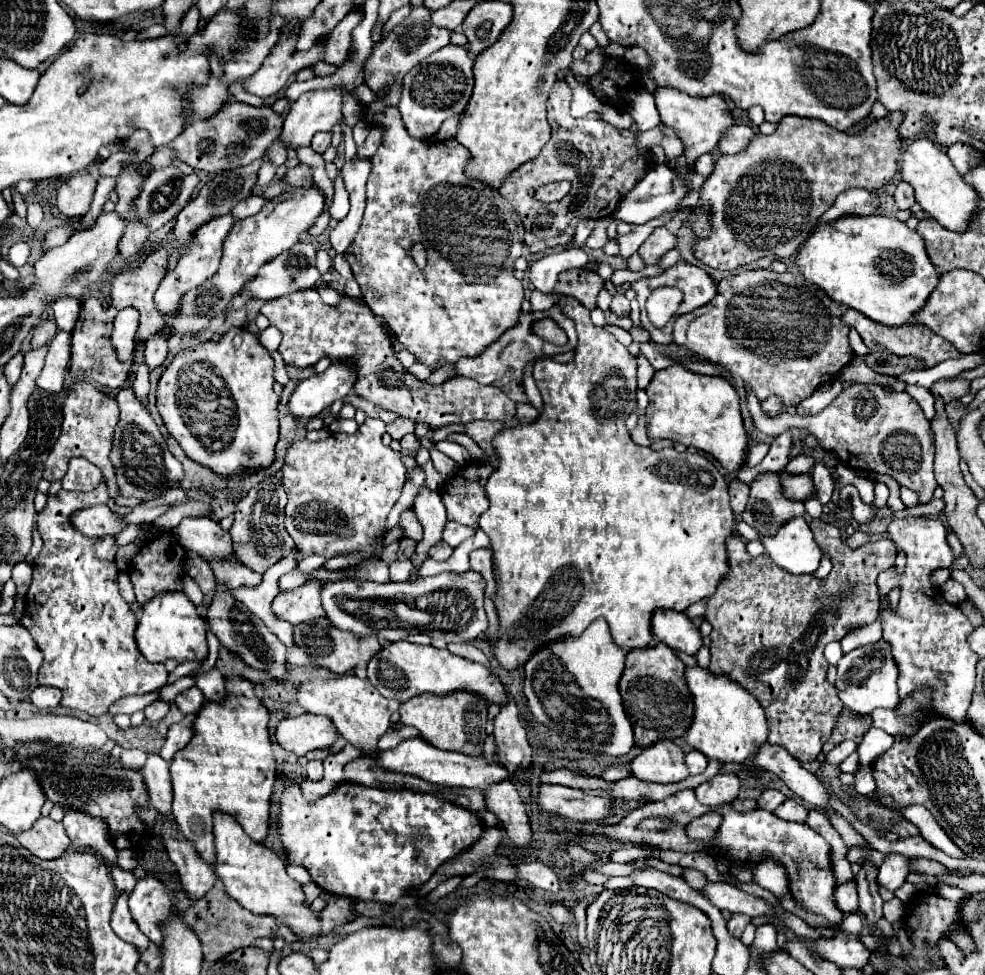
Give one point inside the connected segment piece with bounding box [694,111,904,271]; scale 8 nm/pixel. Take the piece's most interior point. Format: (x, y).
(765, 200)

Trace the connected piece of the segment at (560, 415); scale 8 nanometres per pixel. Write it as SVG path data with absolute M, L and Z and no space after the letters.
M564 297L558 301L560 307L576 321L576 331L578 331L578 345L576 345L576 355L570 363L558 363L554 359L540 359L534 365L534 379L542 395L542 411L538 419L532 423L516 423L510 427L504 427L500 433L496 433L492 445L498 455L498 467L486 481L486 495L490 501L490 507L480 515L480 529L490 537L490 547L494 553L494 561L498 565L498 571L494 573L496 579L500 581L498 595L494 599L498 617L500 617L500 639L494 643L492 651L496 659L500 661L502 667L506 669L516 669L518 663L526 663L526 657L532 655L542 645L548 641L560 639L564 635L580 635L594 619L604 617L610 625L614 641L624 647L624 649L644 649L654 643L654 637L650 633L650 617L656 609L674 609L674 611L684 611L688 605L702 601L710 597L718 583L728 575L730 571L730 561L728 561L728 551L726 551L726 539L734 535L734 525L736 517L730 509L730 497L728 497L728 483L726 479L718 473L716 465L702 453L678 453L674 449L662 449L660 453L636 445L626 427L624 419L636 409L636 357L630 355L630 351L614 339L612 333L606 329L598 329L590 323L590 313L582 309L580 301L574 297Z

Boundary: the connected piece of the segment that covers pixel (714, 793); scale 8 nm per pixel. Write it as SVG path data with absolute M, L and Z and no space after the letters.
M718 773L710 781L698 785L694 793L702 805L716 807L716 805L734 801L738 795L738 789L740 789L740 779L736 773Z

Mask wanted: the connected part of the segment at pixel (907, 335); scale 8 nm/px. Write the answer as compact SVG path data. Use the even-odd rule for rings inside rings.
M848 309L848 311L842 315L842 321L844 321L846 325L854 327L854 329L860 333L864 345L866 345L868 349L872 349L872 351L876 351L876 349L888 349L888 351L892 351L892 353L896 353L896 355L914 355L914 357L926 361L926 367L934 367L936 363L940 363L940 361L944 361L944 359L960 357L960 351L952 349L952 345L948 345L948 341L944 341L940 335L932 333L930 329L926 329L926 325L920 325L920 323L906 323L906 325L900 325L900 327L888 327L888 325L880 325L880 323L876 323L876 321L868 319L868 317L864 317L862 313L858 313L858 311L854 311L854 309Z

